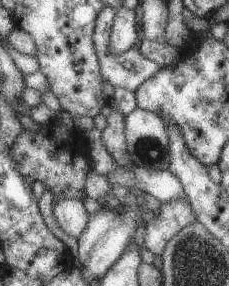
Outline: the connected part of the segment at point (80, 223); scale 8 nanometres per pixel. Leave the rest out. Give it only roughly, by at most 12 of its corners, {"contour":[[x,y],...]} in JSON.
{"contour":[[81,200],[52,207],[59,227],[79,239],[90,220]]}

